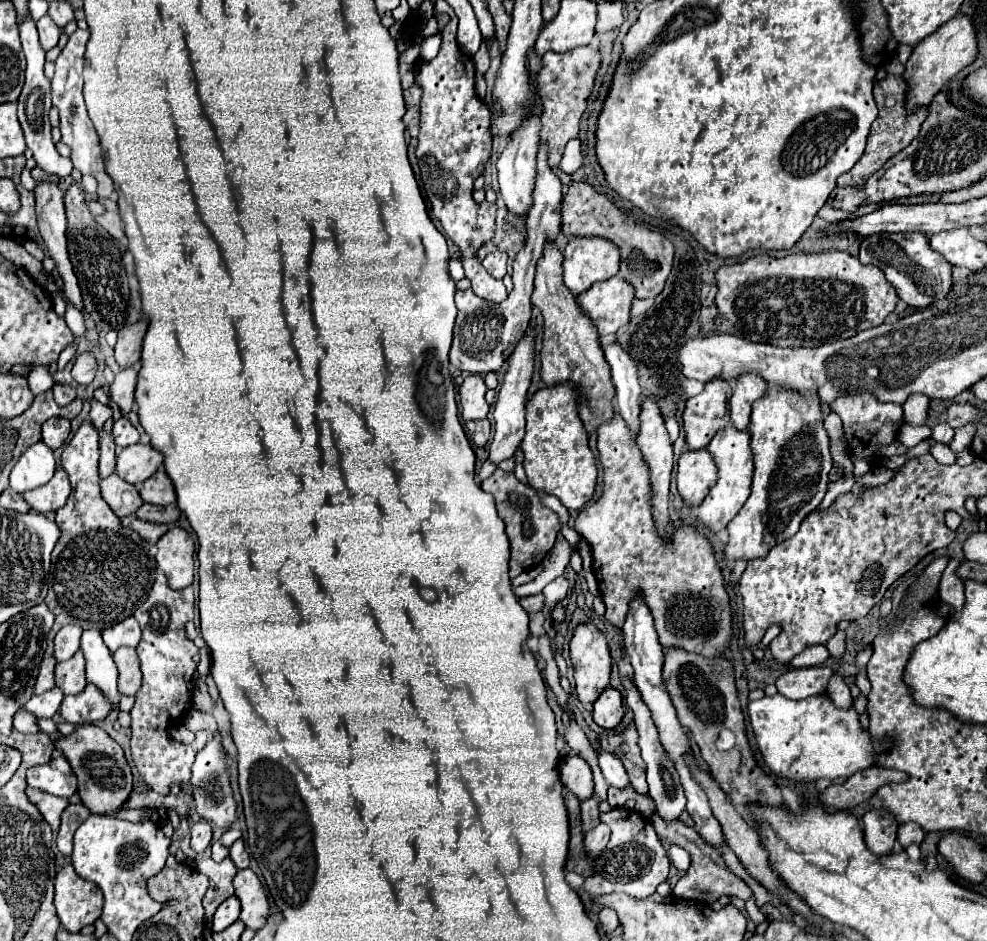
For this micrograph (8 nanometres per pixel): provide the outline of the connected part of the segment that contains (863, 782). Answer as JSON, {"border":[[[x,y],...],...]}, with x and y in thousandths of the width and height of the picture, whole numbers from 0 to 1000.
{"border":[[[879,815],[875,819],[865,821],[853,834],[841,834],[837,841],[831,843],[831,853],[843,860],[863,860],[869,853],[881,849],[886,841],[898,832],[914,832],[918,821],[908,817],[894,817],[894,815]]]}

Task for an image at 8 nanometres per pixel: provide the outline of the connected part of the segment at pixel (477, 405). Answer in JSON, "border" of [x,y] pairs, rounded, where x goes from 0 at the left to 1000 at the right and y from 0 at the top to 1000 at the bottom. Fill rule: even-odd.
{"border":[[[474,399],[466,409],[466,430],[468,430],[468,445],[470,447],[484,447],[492,445],[496,430],[492,428],[492,407],[488,399]]]}

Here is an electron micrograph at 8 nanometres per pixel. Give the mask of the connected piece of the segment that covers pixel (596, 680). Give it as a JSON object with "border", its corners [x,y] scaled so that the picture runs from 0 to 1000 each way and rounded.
{"border":[[[588,662],[582,668],[582,675],[578,679],[578,700],[582,709],[582,722],[584,722],[584,736],[590,747],[602,747],[606,739],[614,732],[618,722],[618,694],[612,673],[604,666],[598,668],[598,662]]]}

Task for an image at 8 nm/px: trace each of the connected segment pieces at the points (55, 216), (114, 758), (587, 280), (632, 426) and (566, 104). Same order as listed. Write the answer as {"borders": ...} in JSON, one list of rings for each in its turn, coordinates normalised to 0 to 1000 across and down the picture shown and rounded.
{"borders":[[[[39,194],[36,203],[36,228],[39,228],[39,243],[41,243],[41,250],[47,258],[47,265],[49,265],[49,271],[57,277],[57,286],[65,299],[65,311],[69,316],[69,320],[85,333],[85,324],[83,324],[83,311],[81,311],[81,305],[79,305],[79,299],[77,299],[77,292],[75,292],[75,286],[73,286],[73,277],[69,273],[69,256],[67,256],[67,226],[65,226],[65,205],[59,201],[59,197],[51,197],[51,194]]],[[[91,768],[81,770],[73,781],[57,785],[55,792],[61,800],[65,800],[65,804],[69,804],[69,811],[73,813],[73,819],[79,828],[79,845],[93,864],[105,866],[124,858],[134,841],[134,819],[128,811],[124,794],[107,777]]],[[[582,252],[571,265],[571,303],[580,313],[588,313],[600,301],[626,290],[628,269],[620,256],[608,252]]],[[[620,365],[612,369],[612,377],[614,377],[614,384],[618,386],[620,407],[624,411],[624,435],[634,447],[642,467],[648,456],[648,426],[650,426],[644,388],[636,379],[636,375],[632,375],[628,365]]],[[[586,52],[578,56],[551,56],[549,58],[549,73],[543,80],[545,97],[551,112],[551,120],[547,124],[549,126],[547,152],[555,154],[555,175],[559,180],[565,177],[571,154],[578,148],[586,146],[588,124],[594,116],[594,103],[600,97],[606,69],[608,69],[608,58],[604,52]]]]}

